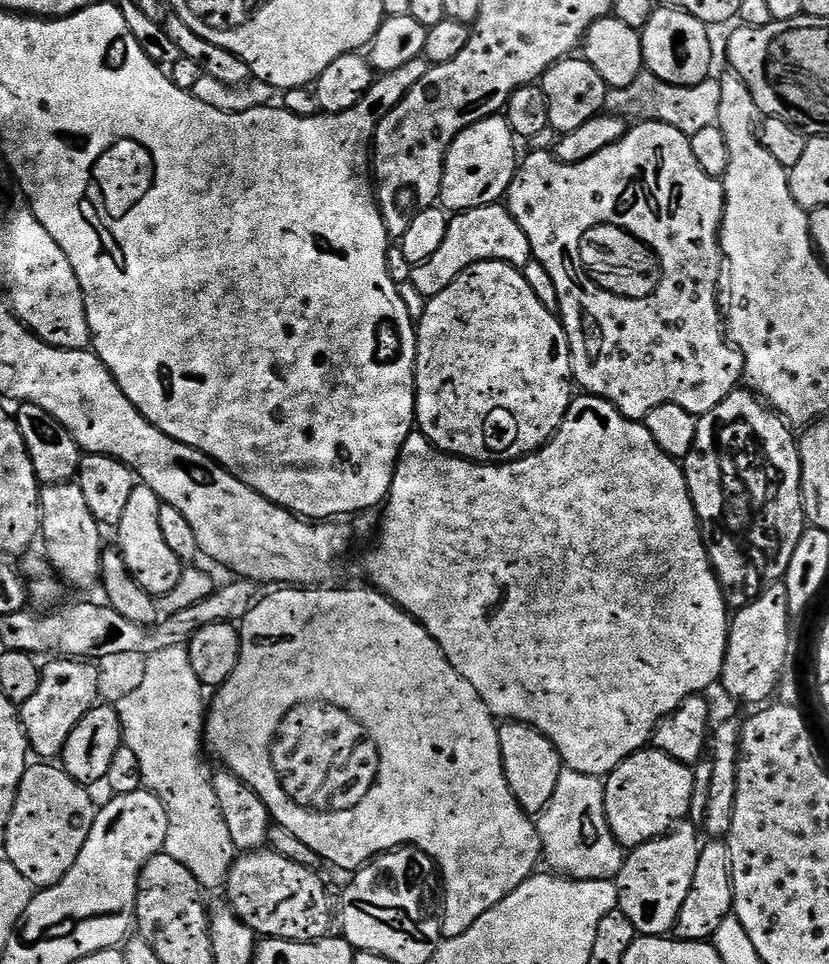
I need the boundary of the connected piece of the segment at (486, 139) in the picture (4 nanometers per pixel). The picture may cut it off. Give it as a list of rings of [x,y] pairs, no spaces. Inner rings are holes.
[[[500,114],[482,118],[482,122],[474,122],[474,126],[462,130],[446,154],[439,203],[452,214],[501,203],[518,167],[516,143],[516,133]]]

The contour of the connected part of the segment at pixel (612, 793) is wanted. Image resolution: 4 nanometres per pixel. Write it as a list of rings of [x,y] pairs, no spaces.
[[[651,746],[630,754],[630,758],[623,760],[604,780],[606,818],[616,841],[626,850],[656,840],[677,824],[685,823],[690,798],[694,798],[692,768]]]

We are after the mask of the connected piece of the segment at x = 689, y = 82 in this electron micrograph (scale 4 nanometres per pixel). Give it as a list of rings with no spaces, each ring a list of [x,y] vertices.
[[[657,7],[650,22],[646,22],[646,26],[640,32],[645,69],[662,78],[662,82],[670,82],[674,86],[698,86],[713,75],[712,40],[708,37],[708,32],[710,32],[709,25],[694,18],[694,14],[684,12],[681,8]]]

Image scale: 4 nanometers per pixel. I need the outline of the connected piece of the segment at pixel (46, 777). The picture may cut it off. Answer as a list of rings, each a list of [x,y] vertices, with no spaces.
[[[32,762],[22,774],[22,782],[18,786],[18,798],[14,802],[14,810],[10,814],[10,822],[6,830],[6,842],[2,846],[3,855],[32,883],[33,889],[49,888],[58,883],[78,862],[78,854],[82,854],[82,846],[86,846],[86,838],[94,826],[94,818],[98,804],[92,801],[92,796],[85,785],[74,782],[63,767],[52,762]]]

